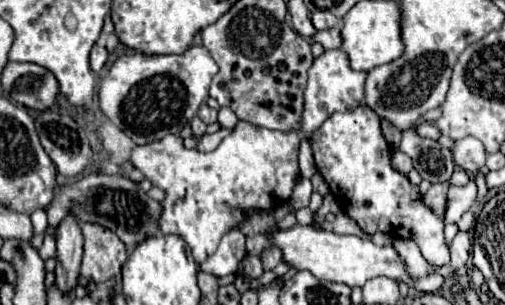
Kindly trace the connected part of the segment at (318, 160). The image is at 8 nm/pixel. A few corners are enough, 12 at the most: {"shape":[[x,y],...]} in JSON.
{"shape":[[369,107],[313,133],[317,171],[365,233],[449,265],[443,219],[391,167]]}

